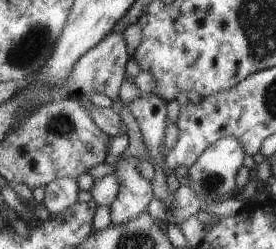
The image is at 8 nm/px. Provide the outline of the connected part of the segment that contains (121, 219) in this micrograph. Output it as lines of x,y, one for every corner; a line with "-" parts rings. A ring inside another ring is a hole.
137,158
116,162
116,175
121,179
122,185
118,198
110,207
114,227
128,225
128,222
142,217
155,198
152,184
142,177
138,162

